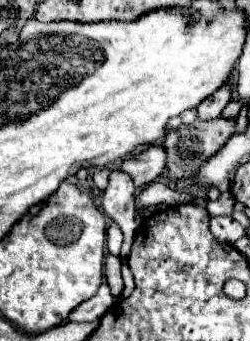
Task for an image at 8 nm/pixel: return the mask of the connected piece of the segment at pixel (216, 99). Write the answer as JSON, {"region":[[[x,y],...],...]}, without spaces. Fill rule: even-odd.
{"region":[[[226,82],[210,98],[206,98],[206,100],[202,100],[202,104],[198,104],[198,118],[202,118],[202,120],[218,118],[222,114],[222,110],[226,108],[226,104],[230,102],[230,98],[232,98],[232,84]]]}

